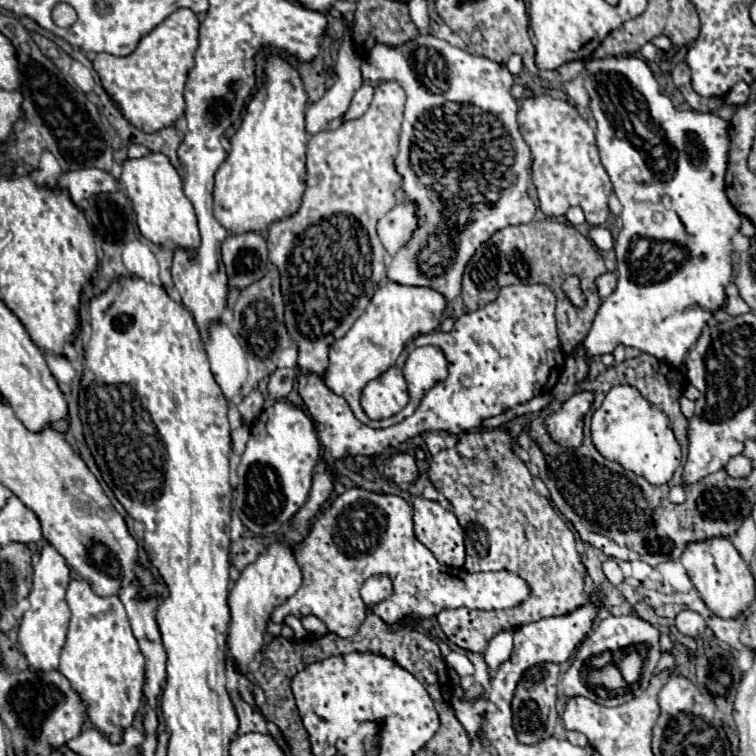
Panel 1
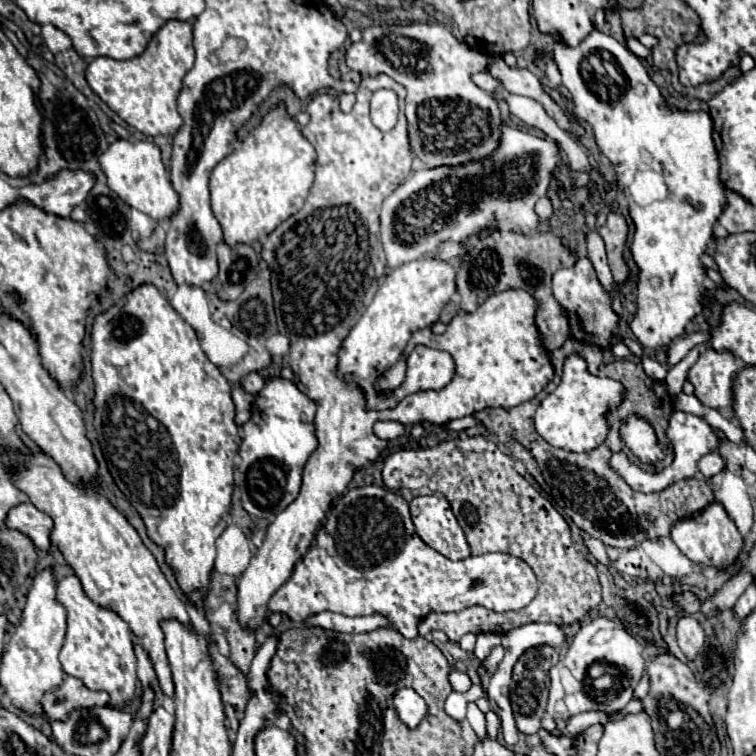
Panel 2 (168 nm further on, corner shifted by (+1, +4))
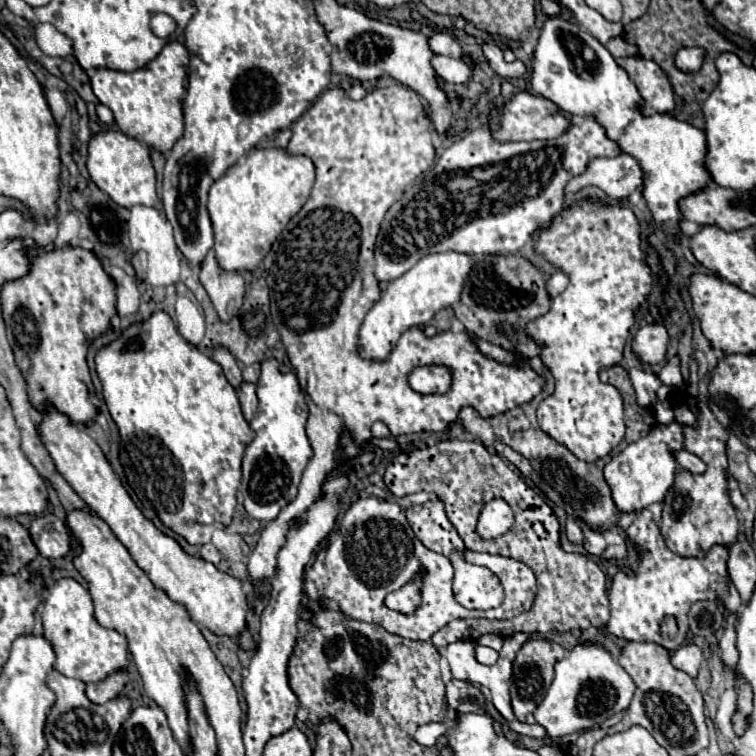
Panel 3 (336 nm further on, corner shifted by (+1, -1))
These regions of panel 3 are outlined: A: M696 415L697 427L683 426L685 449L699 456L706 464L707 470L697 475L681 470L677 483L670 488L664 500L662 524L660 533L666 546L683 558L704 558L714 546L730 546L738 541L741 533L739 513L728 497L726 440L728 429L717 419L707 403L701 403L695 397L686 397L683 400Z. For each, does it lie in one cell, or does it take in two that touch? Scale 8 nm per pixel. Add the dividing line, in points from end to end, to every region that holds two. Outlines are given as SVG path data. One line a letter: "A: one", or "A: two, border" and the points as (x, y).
A: one

